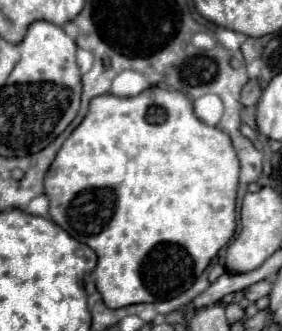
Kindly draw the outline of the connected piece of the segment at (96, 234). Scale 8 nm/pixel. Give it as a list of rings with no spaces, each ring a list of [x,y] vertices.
[[[152,87],[142,91],[136,97],[116,97],[116,95],[98,95],[90,99],[90,109],[84,121],[70,133],[70,137],[64,141],[62,149],[58,151],[56,159],[52,161],[48,173],[46,173],[46,195],[50,199],[50,217],[54,223],[58,223],[64,231],[68,231],[74,239],[90,245],[96,255],[100,255],[100,263],[92,271],[92,279],[96,283],[96,289],[100,291],[104,303],[110,309],[136,305],[136,303],[154,303],[164,299],[174,299],[186,289],[192,287],[192,283],[204,273],[208,263],[216,257],[216,253],[232,239],[236,231],[236,191],[238,191],[238,157],[232,147],[230,135],[224,133],[220,127],[210,127],[202,123],[192,109],[192,101],[180,93],[170,91],[164,87]]]

